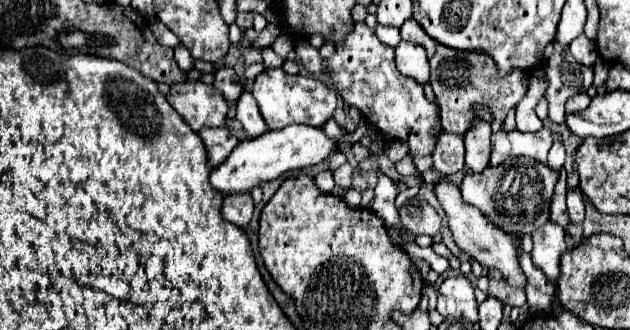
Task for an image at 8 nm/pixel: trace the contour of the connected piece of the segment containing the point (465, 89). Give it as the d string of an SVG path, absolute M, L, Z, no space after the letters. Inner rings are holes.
M413 18L405 21L400 27L400 37L402 41L412 41L416 45L422 45L428 51L430 85L440 103L440 121L446 133L464 135L468 127L472 127L472 121L476 121L476 115L472 113L474 103L486 105L492 111L496 121L504 121L506 113L514 109L526 93L526 87L528 87L526 73L508 73L508 77L496 77L496 65L492 65L490 57L484 57L484 53L458 53L456 49L448 49L432 41L416 25Z

